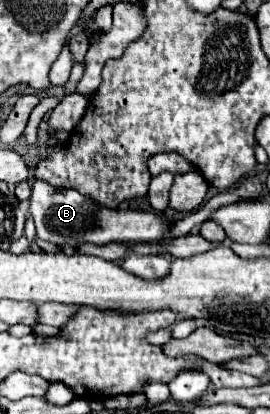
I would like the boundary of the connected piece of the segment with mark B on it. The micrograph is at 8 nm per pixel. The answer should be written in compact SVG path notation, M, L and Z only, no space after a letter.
M35 180L31 186L29 212L33 214L37 236L41 240L53 244L69 244L73 248L79 246L81 242L93 242L93 244L159 242L165 234L165 220L157 218L151 212L107 210L103 206L97 206L91 198L85 198L77 190L57 190L41 180Z

